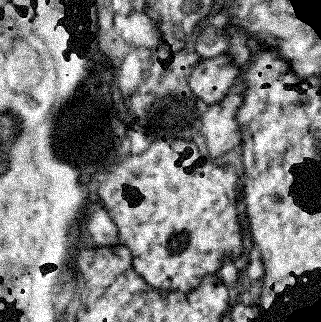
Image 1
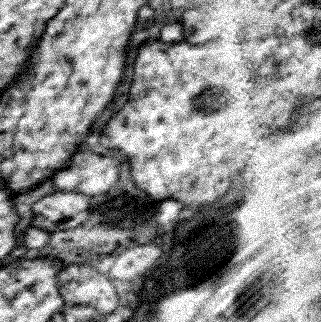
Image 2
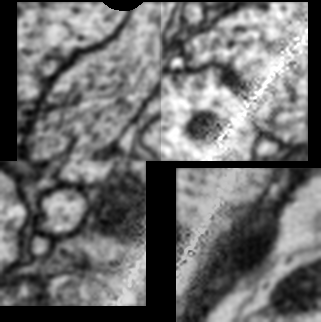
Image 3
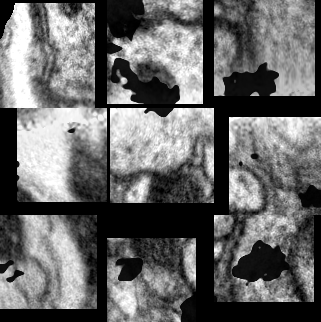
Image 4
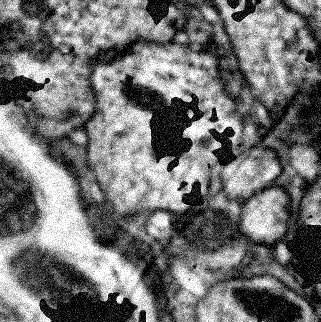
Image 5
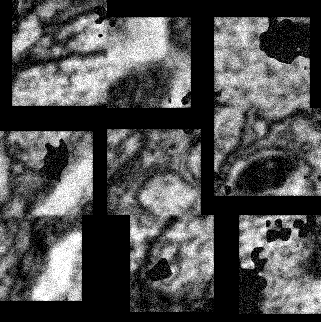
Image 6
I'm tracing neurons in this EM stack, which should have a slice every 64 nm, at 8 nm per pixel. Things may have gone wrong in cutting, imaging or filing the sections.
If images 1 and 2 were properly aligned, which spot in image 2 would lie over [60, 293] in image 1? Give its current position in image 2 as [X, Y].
[315, 113]

